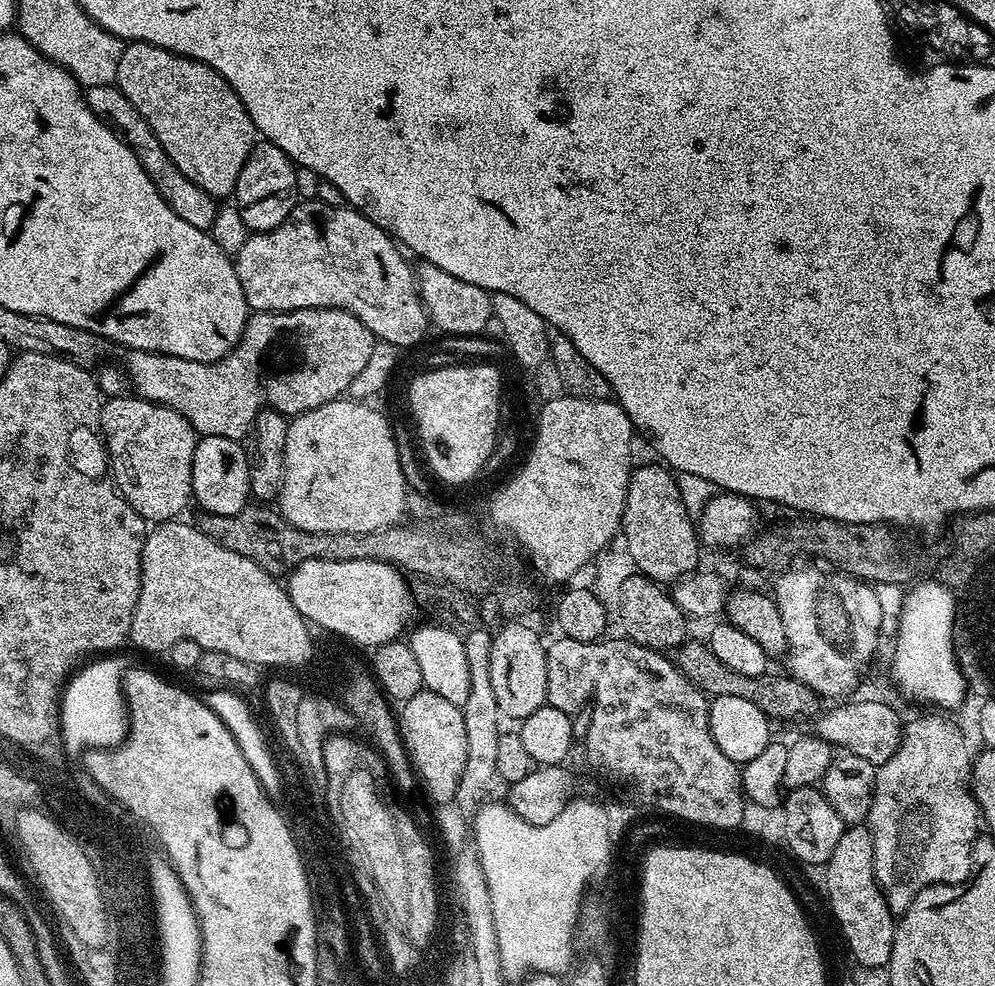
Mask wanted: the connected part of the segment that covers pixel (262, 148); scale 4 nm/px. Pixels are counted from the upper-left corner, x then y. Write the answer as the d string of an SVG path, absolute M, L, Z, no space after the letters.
M258 142L252 148L251 154L244 159L242 174L238 174L234 193L234 203L249 233L274 230L296 207L296 169L297 165L278 146Z

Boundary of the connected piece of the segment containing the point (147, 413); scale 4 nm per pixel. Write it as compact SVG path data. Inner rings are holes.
M135 394L105 399L100 406L100 432L108 449L110 476L119 492L145 522L177 519L192 495L192 463L198 433L165 404L152 404Z

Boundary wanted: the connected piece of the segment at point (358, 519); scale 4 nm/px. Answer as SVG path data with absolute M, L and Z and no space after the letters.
M351 398L331 400L314 410L306 410L301 416L291 417L286 430L286 446L284 447L284 480L280 484L278 497L278 511L288 523L295 528L307 532L341 532L342 534L366 534L377 532L379 528L391 528L398 524L399 518L404 514L404 503L401 497L400 475L403 468L399 460L399 447L393 436L393 425L376 408L371 408L371 403L361 402Z

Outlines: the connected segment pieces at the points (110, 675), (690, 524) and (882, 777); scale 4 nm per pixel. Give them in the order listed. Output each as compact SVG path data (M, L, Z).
M106 656L95 659L81 667L65 685L61 696L60 724L62 738L67 755L81 755L89 750L110 750L119 747L128 733L127 703L123 692L123 675L125 664L116 660L117 657Z
M655 463L644 464L641 468L640 465L633 467L632 475L628 478L622 533L629 540L630 555L635 564L635 571L661 586L668 586L668 583L671 585L673 582L679 582L697 571L696 563L700 560L702 544L698 539L697 525L693 517L692 520L688 517L688 508L684 505L683 498L680 497L680 488L675 480L677 477L663 463Z
M936 714L940 716L920 716L917 720L912 720L903 725L902 735L900 738L900 744L896 747L896 752L885 762L885 764L879 765L876 768L876 785L874 786L874 790L872 791L872 809L868 812L868 818L866 821L866 827L872 831L872 837L874 838L874 870L876 871L876 881L879 882L880 888L884 891L884 897L886 898L886 902L888 903L888 907L893 910L903 910L910 906L910 902L915 898L924 888L931 888L933 886L956 886L961 882L967 881L969 877L973 875L974 872L974 845L977 843L976 840L976 820L978 822L978 807L975 797L973 796L972 789L970 787L970 781L972 778L972 765L973 765L973 753L968 753L968 744L964 741L964 732L959 728L958 725L955 724L952 720L947 720L947 715L944 714Z

